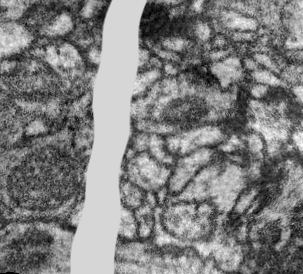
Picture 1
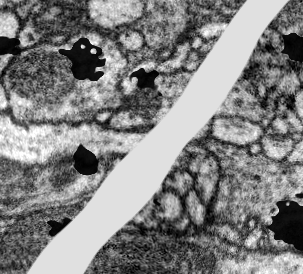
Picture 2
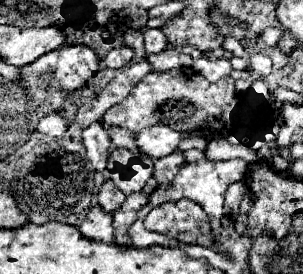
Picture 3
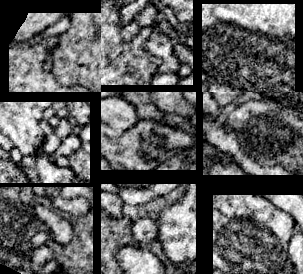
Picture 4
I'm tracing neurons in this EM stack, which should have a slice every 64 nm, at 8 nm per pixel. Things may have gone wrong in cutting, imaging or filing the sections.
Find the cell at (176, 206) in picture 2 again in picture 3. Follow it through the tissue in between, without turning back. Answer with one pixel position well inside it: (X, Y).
(98, 226)

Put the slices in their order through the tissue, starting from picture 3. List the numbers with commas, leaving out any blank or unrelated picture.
3, 1, 4, 2

